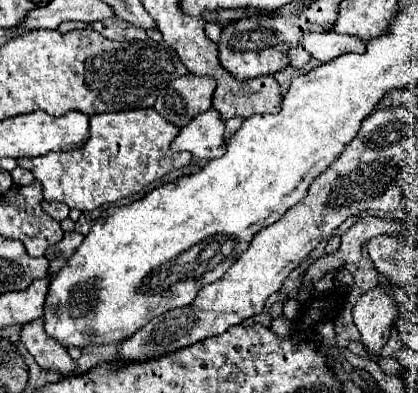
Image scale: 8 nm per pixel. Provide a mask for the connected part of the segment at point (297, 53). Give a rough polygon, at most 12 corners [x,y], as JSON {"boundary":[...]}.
{"boundary":[[301,46],[289,48],[291,66],[303,68],[311,56]]}

